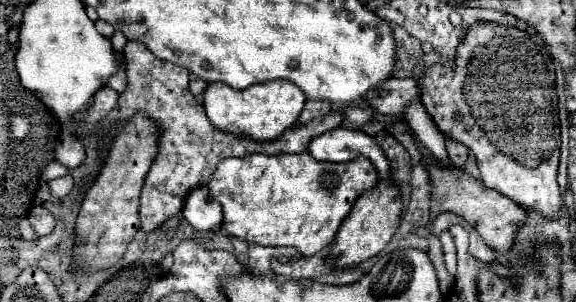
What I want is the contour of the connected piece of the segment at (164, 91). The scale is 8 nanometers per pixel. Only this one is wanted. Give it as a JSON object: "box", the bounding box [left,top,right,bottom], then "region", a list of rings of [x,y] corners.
{"box":[118,41,344,233],"region":[[[138,41],[126,43],[124,57],[126,57],[128,87],[120,95],[120,101],[118,101],[118,113],[120,113],[118,123],[124,123],[136,111],[144,111],[154,121],[158,121],[162,127],[158,155],[148,171],[146,183],[142,189],[142,201],[140,201],[140,219],[142,219],[142,229],[146,233],[160,227],[166,219],[176,217],[184,207],[186,195],[192,189],[206,185],[222,159],[244,157],[250,153],[268,153],[268,155],[304,153],[312,137],[316,137],[324,131],[336,129],[344,121],[344,113],[336,111],[336,113],[328,113],[318,119],[312,119],[300,127],[292,127],[292,129],[284,131],[284,135],[280,135],[278,139],[272,139],[272,141],[252,141],[250,137],[236,137],[232,133],[220,131],[206,117],[204,107],[194,99],[194,95],[188,89],[190,71],[186,67],[156,59]]]}

